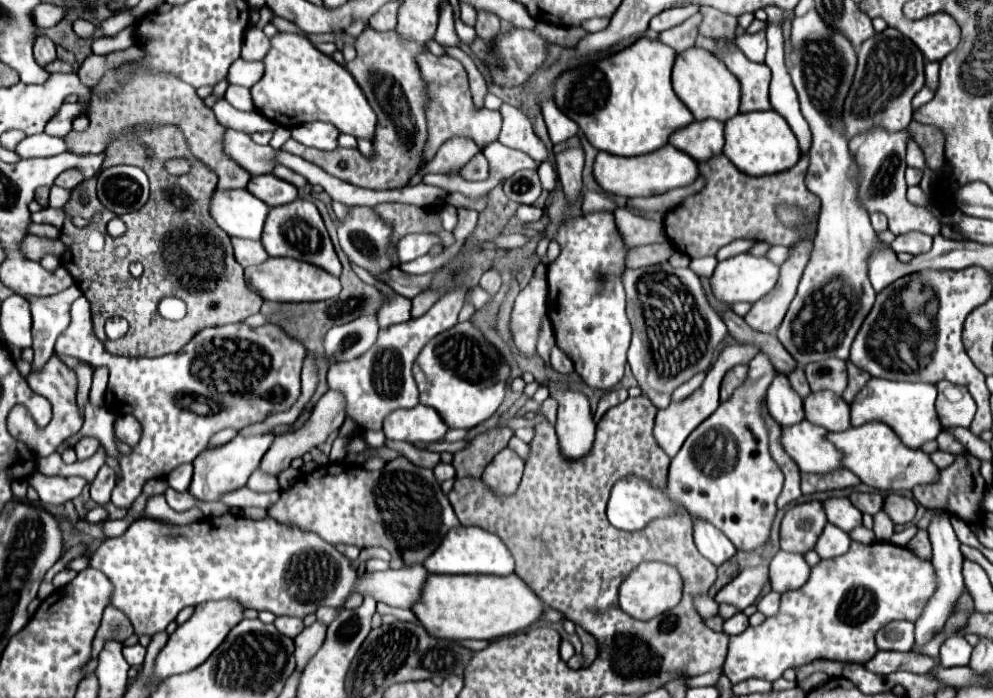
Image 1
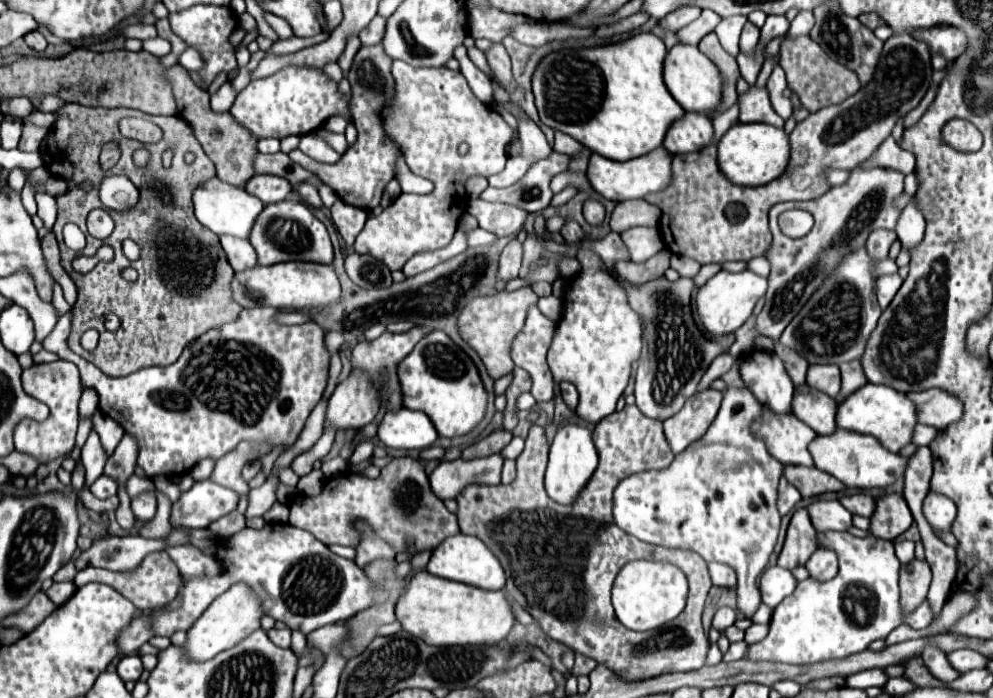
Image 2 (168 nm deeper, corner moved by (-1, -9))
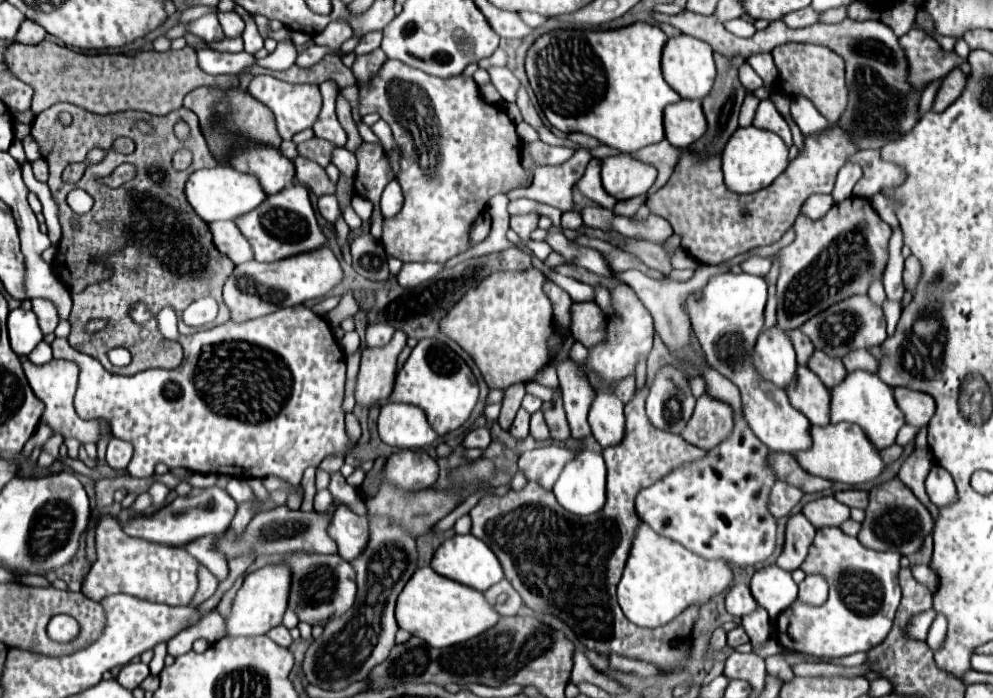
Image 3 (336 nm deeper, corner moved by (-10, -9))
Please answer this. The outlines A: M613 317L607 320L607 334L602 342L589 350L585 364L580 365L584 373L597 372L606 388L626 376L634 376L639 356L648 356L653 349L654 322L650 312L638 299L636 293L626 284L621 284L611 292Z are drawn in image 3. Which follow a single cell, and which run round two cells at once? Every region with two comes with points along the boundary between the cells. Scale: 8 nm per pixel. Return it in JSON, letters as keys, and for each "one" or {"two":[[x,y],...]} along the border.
{"A":"one"}

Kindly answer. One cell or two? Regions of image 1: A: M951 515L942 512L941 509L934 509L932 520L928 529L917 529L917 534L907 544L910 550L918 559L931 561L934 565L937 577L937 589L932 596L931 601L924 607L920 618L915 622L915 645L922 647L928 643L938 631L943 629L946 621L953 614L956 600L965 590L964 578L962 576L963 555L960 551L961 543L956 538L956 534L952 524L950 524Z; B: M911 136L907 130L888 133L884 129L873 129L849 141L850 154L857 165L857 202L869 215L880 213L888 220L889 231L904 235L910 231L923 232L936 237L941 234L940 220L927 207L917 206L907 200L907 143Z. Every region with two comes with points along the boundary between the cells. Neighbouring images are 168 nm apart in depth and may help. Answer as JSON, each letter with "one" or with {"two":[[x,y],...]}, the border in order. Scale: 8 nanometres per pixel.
{"A":{"two":[[927,530],[932,551],[931,560]]},"B":"one"}

